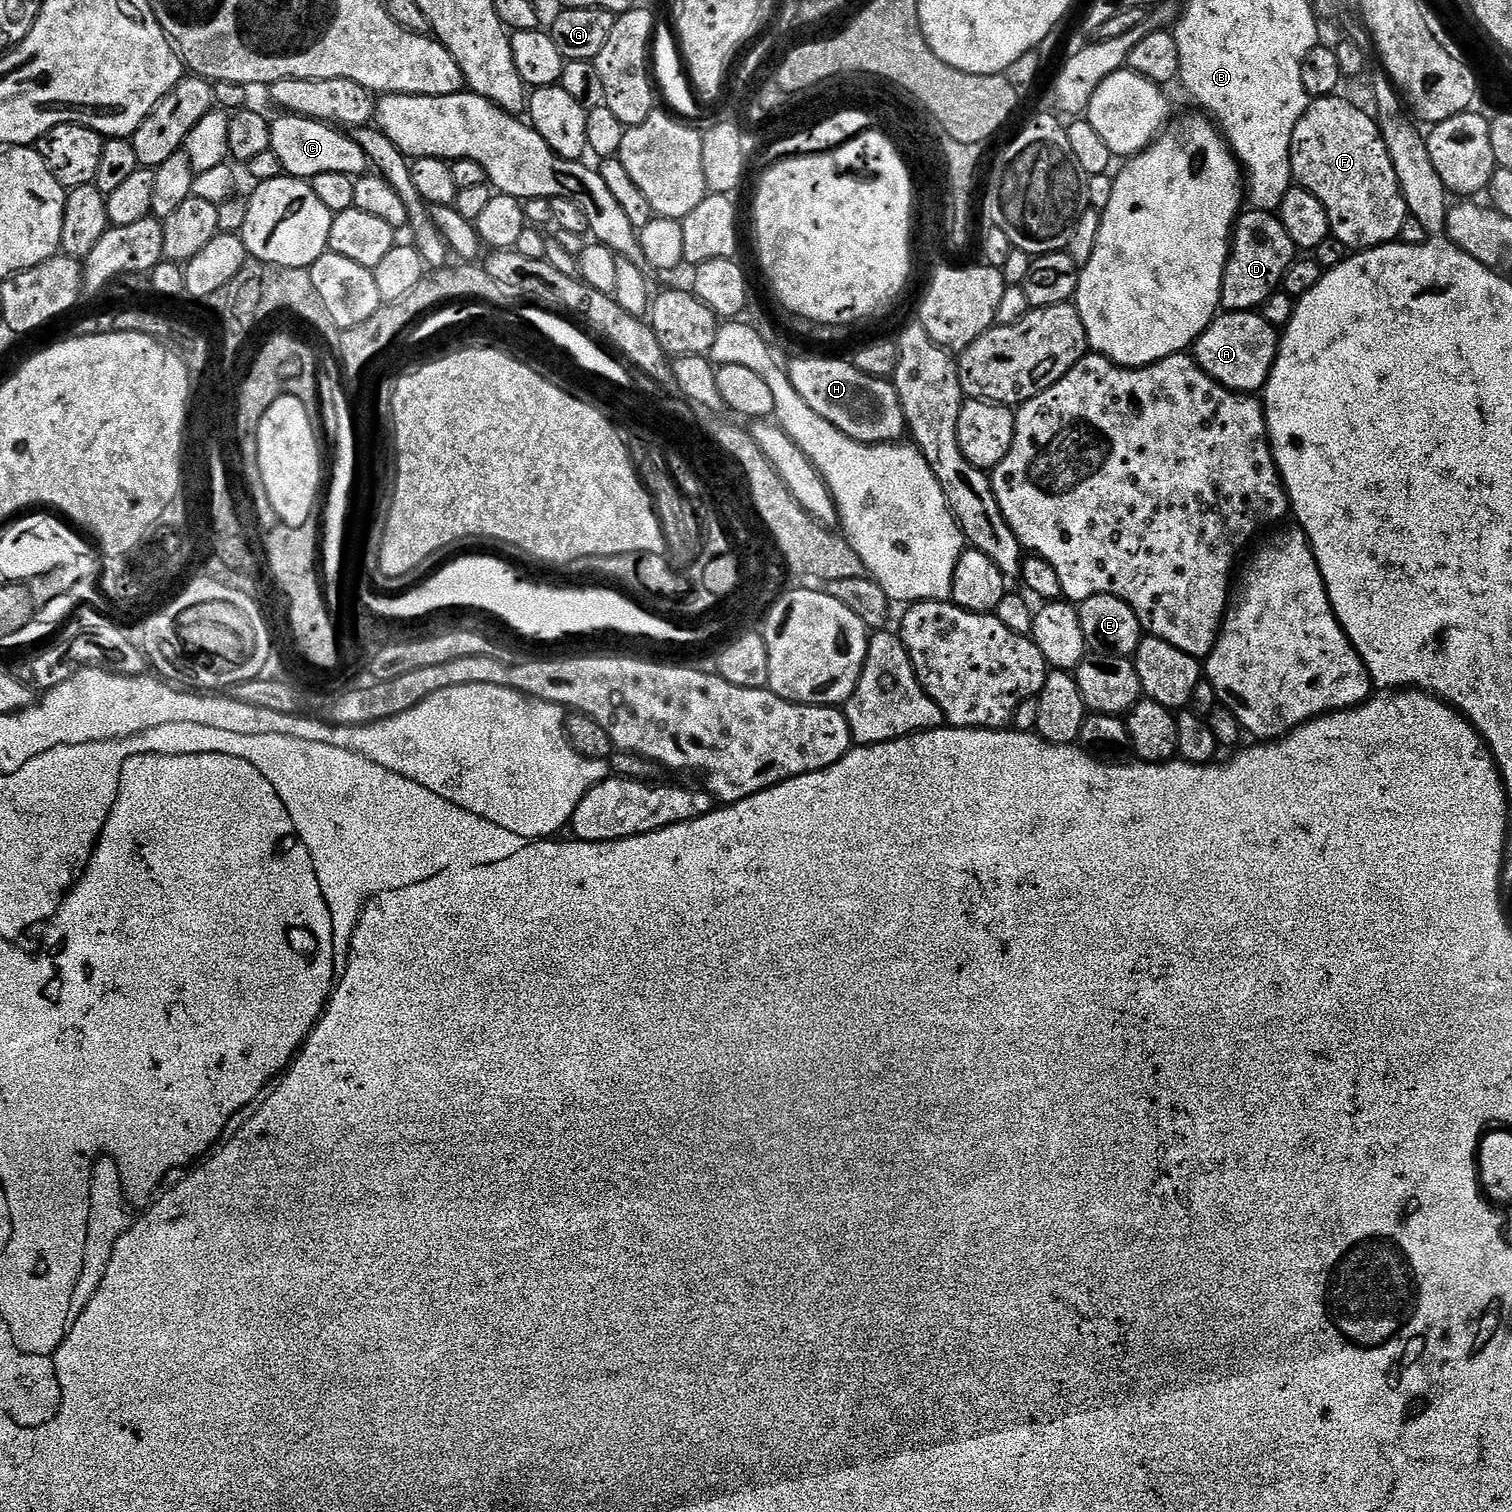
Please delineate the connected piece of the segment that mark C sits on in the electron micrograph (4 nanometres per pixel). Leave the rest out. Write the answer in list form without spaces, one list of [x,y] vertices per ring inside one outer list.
[[[282,114],[271,121],[270,150],[279,160],[281,169],[292,177],[311,180],[318,174],[336,173],[359,178],[367,173],[369,162],[355,139],[335,127],[304,116]]]

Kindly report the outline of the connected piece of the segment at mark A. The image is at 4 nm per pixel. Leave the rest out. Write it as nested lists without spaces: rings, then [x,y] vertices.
[[[1259,311],[1224,312],[1217,315],[1211,326],[1194,345],[1196,365],[1214,382],[1237,394],[1256,394],[1268,381],[1270,370],[1280,348],[1278,330],[1260,316]]]

